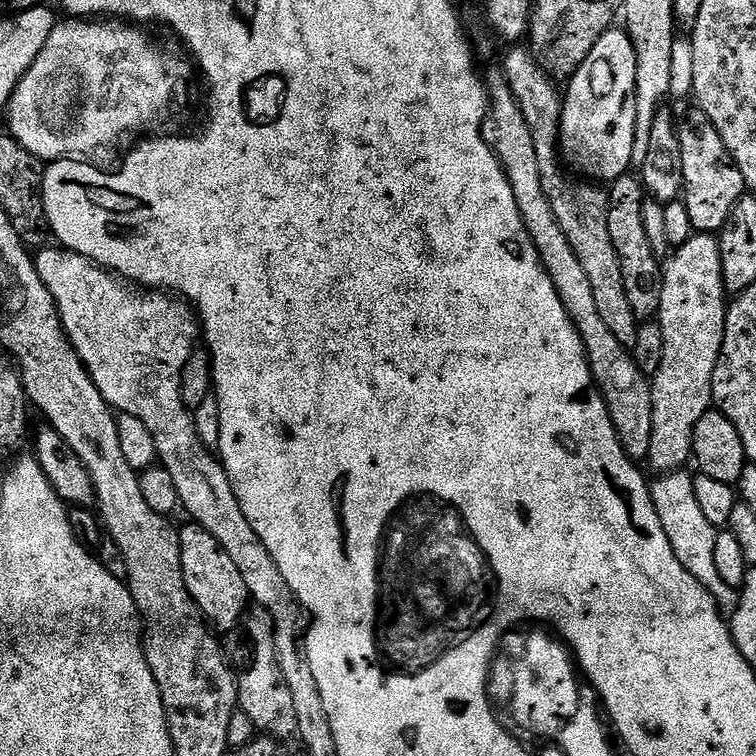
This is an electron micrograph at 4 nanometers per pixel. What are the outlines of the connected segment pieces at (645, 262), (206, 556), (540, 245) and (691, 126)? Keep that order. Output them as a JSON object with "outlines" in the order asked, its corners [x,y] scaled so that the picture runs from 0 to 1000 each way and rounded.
{"outlines":[[[[832,230],[808,239],[803,255],[807,320],[812,320],[812,331],[823,352],[828,394],[833,394],[833,410],[839,410],[843,425],[857,426],[873,410],[878,361],[874,345],[860,325],[860,315],[854,315],[854,294],[849,294],[849,278],[854,263],[852,245],[840,231]]],[[[249,690],[245,698],[237,700],[237,706],[241,759],[251,791],[262,802],[271,825],[291,839],[306,836],[319,824],[323,803],[331,799],[325,770],[320,770],[320,759],[315,759],[315,749],[310,749],[304,733],[299,733],[299,728],[288,722],[288,712],[283,712],[283,706],[278,706],[267,694]]],[[[657,108],[648,116],[648,169],[649,164],[648,194],[667,222],[675,251],[680,251],[685,283],[712,331],[720,356],[728,362],[738,384],[738,394],[743,394],[743,405],[749,405],[749,415],[754,415],[770,447],[783,499],[799,522],[812,569],[832,606],[843,611],[853,610],[862,573],[862,511],[858,499],[841,483],[835,464],[825,460],[817,447],[812,447],[807,431],[796,426],[796,415],[791,415],[780,368],[775,368],[775,357],[770,357],[765,336],[759,336],[754,320],[749,320],[749,310],[743,310],[743,299],[738,299],[733,278],[728,278],[728,267],[722,267],[722,257],[717,257],[717,230],[712,225],[712,204],[706,204],[706,183],[701,183],[701,167],[696,167],[696,156],[690,156],[690,146],[680,124],[665,108]]],[[[917,146],[910,160],[898,165],[897,179],[905,237],[902,263],[907,278],[913,278],[917,308],[951,310],[956,307],[974,269],[987,257],[981,230],[966,209],[955,188],[955,177],[950,177],[950,172],[937,160],[931,148]]]]}

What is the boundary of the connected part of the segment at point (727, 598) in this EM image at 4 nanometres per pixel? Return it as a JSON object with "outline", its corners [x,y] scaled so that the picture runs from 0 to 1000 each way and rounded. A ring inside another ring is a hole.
{"outline":[[[910,622],[880,624],[866,634],[860,640],[865,675],[870,675],[870,690],[876,690],[876,701],[881,704],[881,712],[886,712],[886,722],[897,743],[902,743],[909,757],[918,759],[923,771],[946,790],[954,815],[967,817],[976,807],[979,784],[972,776],[968,779],[952,758],[952,746],[947,742],[950,700],[938,690],[934,680],[929,680],[929,669],[923,669],[917,626],[910,626]]]}

